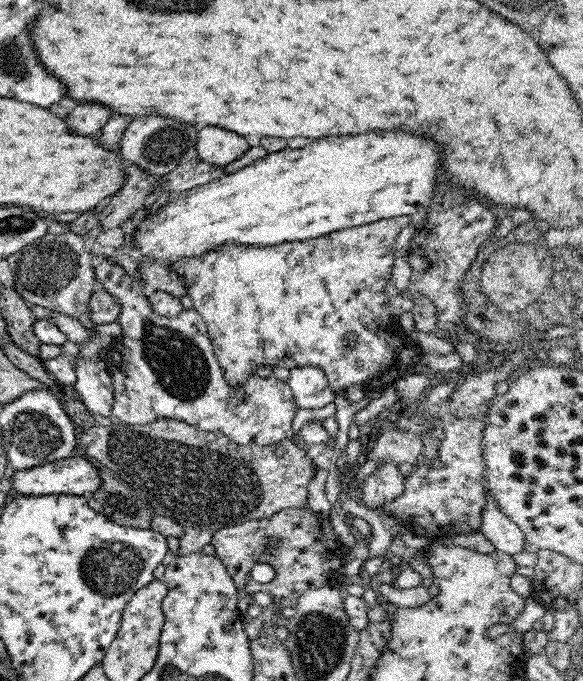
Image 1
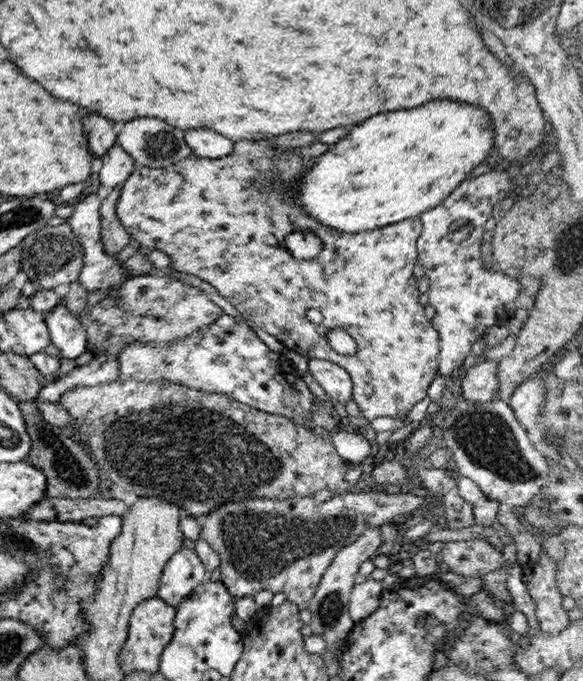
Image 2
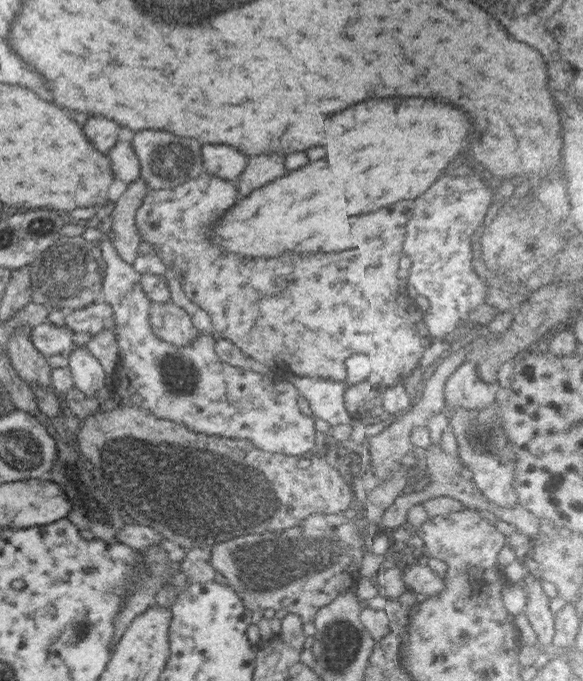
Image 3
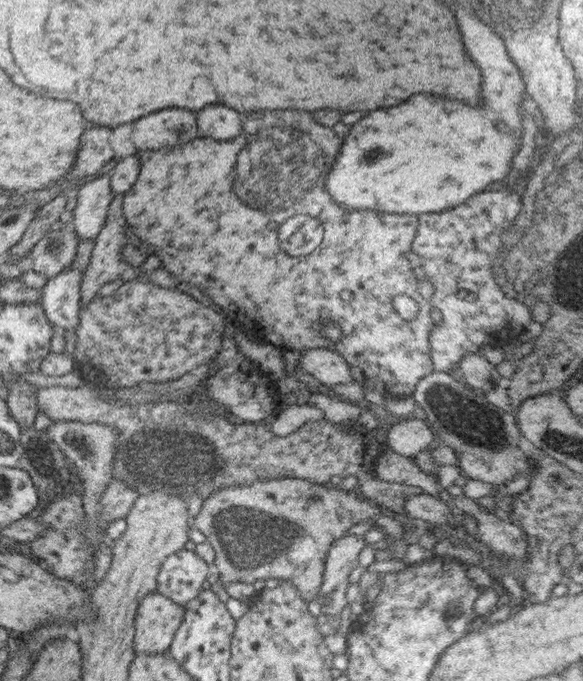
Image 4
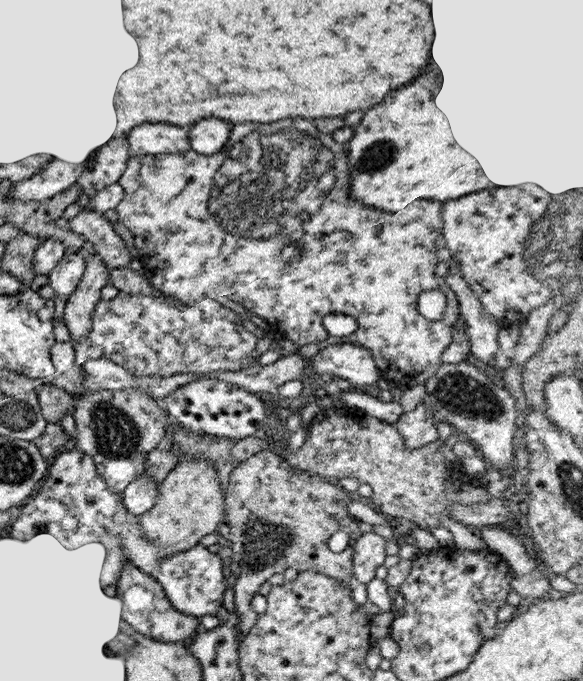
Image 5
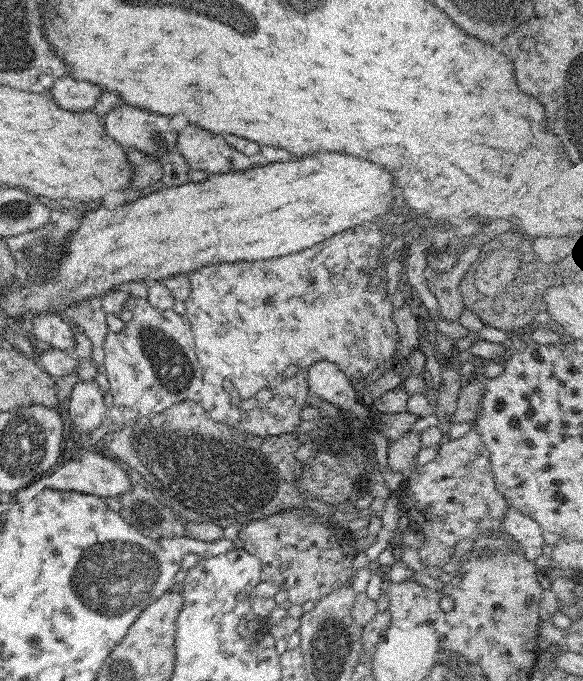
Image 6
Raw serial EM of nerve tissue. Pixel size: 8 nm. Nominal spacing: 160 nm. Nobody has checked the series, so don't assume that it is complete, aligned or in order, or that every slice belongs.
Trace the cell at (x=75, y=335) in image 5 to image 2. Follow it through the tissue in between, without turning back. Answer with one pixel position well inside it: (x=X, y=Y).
(x=115, y=239)

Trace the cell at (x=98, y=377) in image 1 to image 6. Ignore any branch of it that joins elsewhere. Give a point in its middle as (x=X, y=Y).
(x=87, y=406)

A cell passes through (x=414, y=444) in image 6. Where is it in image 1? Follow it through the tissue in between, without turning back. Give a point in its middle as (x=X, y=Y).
(x=382, y=487)

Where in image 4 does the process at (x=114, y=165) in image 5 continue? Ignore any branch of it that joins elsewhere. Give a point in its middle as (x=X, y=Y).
(x=93, y=197)

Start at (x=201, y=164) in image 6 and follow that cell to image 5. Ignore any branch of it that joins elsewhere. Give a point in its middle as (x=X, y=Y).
(x=209, y=136)

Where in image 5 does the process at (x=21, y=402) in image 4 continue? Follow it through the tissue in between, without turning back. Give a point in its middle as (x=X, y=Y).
(x=54, y=403)

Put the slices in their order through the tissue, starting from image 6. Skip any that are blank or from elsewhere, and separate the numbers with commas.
6, 1, 3, 2, 4, 5

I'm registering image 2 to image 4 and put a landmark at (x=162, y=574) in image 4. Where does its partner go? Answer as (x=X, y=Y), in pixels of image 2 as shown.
(x=160, y=578)

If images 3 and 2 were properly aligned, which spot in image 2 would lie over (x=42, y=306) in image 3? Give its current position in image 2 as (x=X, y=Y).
(x=18, y=295)

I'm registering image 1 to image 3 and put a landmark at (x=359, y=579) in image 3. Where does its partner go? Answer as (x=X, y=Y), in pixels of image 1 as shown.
(x=347, y=562)

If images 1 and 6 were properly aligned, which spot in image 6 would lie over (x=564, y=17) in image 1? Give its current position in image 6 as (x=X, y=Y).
(x=545, y=54)

